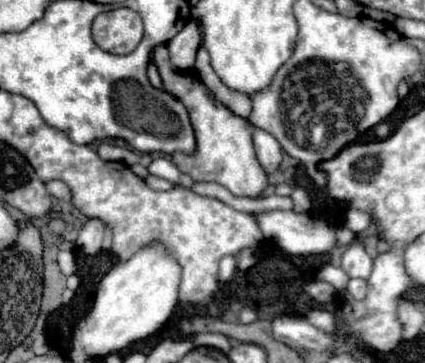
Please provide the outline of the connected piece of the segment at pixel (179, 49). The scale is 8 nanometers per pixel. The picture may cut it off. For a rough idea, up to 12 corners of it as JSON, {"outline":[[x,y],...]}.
{"outline":[[190,20],[166,46],[174,70],[194,68],[200,32]]}

